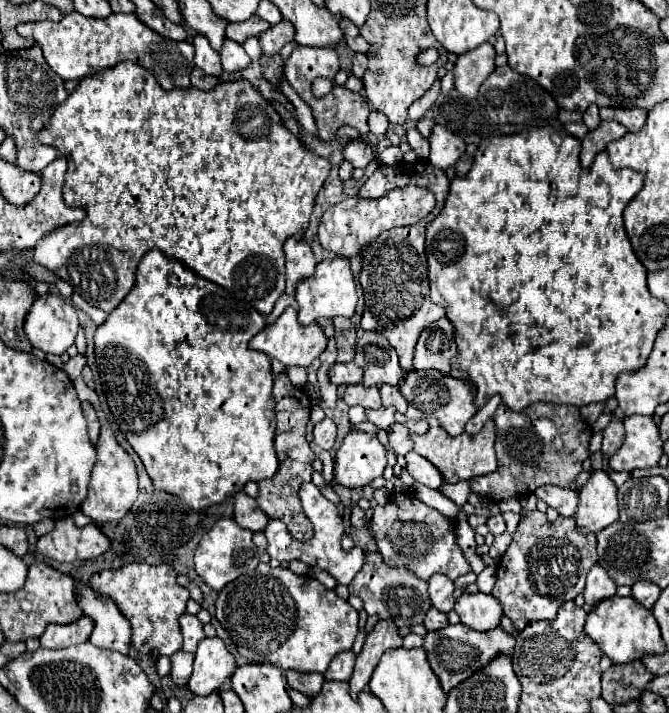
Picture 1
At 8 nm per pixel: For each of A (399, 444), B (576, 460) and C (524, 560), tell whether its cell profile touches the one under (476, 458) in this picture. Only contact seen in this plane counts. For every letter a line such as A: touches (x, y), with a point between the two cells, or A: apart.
A: touches (412, 441)
B: touches (495, 454)
C: apart

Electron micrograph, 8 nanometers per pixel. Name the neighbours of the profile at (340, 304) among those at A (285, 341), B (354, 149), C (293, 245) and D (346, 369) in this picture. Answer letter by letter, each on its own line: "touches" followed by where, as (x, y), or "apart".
A: touches (300, 322)
B: apart
C: touches (305, 279)
D: apart

